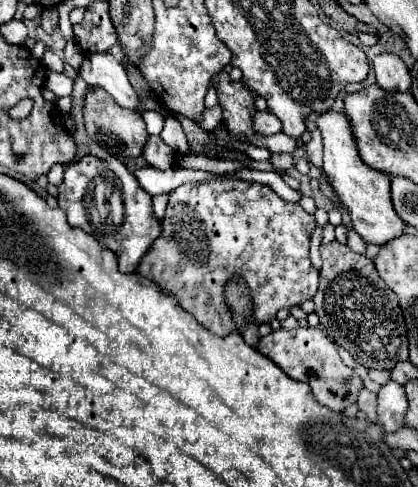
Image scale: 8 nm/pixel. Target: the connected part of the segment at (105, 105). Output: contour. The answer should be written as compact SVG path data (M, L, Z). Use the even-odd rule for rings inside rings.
M90 87L84 99L84 125L86 133L92 141L114 153L116 157L138 157L144 147L144 139L148 139L146 125L142 121L142 115L136 115L134 111L128 111L114 103L114 99L100 87Z

